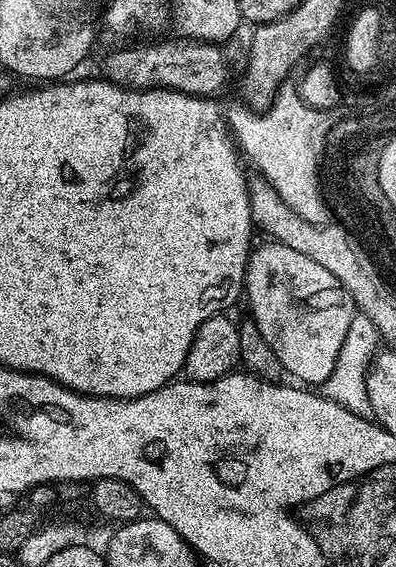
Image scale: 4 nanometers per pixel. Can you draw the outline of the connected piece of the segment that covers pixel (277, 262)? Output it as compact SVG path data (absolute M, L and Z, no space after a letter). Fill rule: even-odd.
M268 240L266 244L256 244L247 259L245 301L247 297L251 304L250 320L260 328L288 378L296 377L291 379L307 387L321 387L325 379L333 375L337 355L341 355L341 343L345 343L349 323L357 312L355 304L351 302L349 291L345 291L345 287L341 287L325 267L313 263L309 255L301 255L301 251L293 251L293 247L285 247L280 241Z

